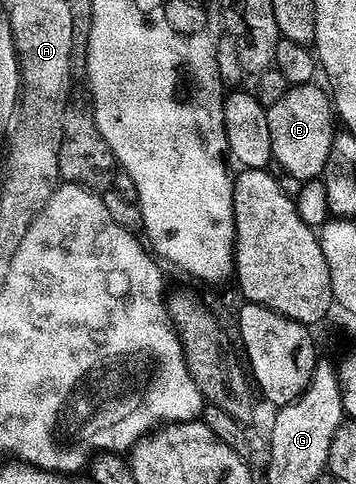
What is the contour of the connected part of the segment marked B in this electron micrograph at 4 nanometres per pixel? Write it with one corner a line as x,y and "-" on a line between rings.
315,82
289,86
282,101
267,108
275,166
280,166
297,181
319,180
323,176
332,150
332,140
338,132
338,116
332,96
323,86
316,86

